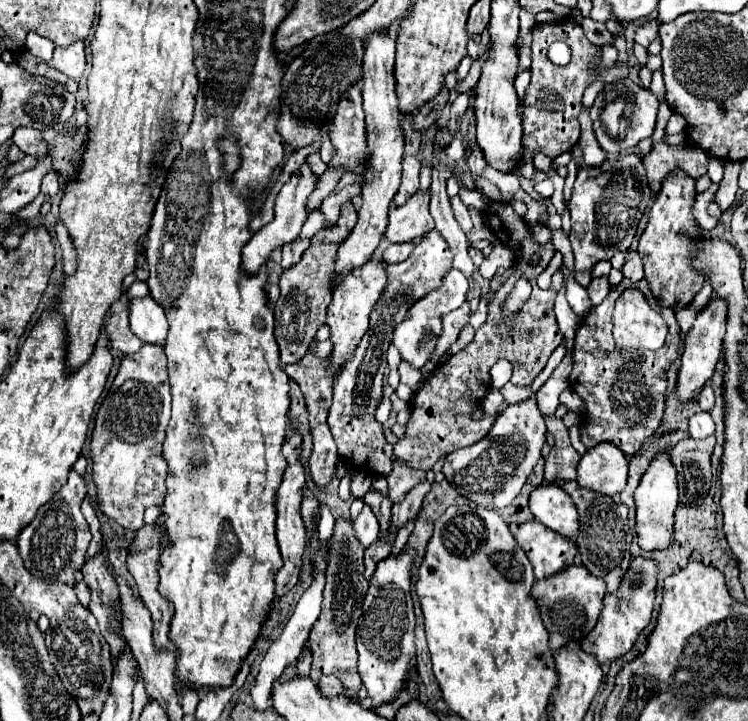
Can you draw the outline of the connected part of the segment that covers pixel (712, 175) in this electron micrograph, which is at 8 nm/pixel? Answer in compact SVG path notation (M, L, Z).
M709 159L707 166L707 175L713 183L720 183L724 175L723 163L717 159Z

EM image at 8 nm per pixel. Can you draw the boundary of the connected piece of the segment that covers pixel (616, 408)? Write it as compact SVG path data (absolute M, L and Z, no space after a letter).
M623 279L619 287L615 287L601 305L593 307L581 327L577 329L575 347L573 347L573 369L569 375L571 389L583 399L585 413L581 423L581 441L587 449L599 443L613 443L617 445L625 457L633 457L645 443L645 439L653 437L661 425L663 407L665 407L665 389L667 389L667 369L677 359L677 343L679 343L679 327L673 315L663 315L669 333L665 345L659 351L645 351L645 349L617 349L611 329L613 305L617 297L625 289L639 289L649 291L647 281L641 279L631 283Z

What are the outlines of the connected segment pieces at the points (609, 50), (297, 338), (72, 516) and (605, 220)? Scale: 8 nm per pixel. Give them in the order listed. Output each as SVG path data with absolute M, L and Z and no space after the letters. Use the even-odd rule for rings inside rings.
M611 45L602 47L602 64L601 69L606 69L615 64L618 57L618 51Z
M309 245L309 249L303 253L301 261L289 269L289 273L283 273L279 279L281 297L275 303L275 339L281 353L281 363L297 363L305 357L305 353L311 347L315 331L325 323L327 317L327 305L331 299L329 293L329 277L333 273L333 257L337 253L339 245Z
M73 469L69 471L69 481L67 485L53 497L49 503L45 503L37 517L21 531L17 539L17 549L23 559L25 569L45 581L45 583L55 583L61 581L65 585L75 585L75 571L83 567L85 561L85 551L91 541L89 525L81 513L81 503L85 499L85 481L81 475L77 475Z
M629 153L623 155L619 159L607 159L601 167L581 167L577 173L577 181L573 187L573 197L569 199L569 211L571 211L571 231L569 231L569 241L573 247L573 255L575 255L575 281L581 287L587 287L591 283L591 269L595 263L611 259L615 251L627 251L635 231L637 231L637 223L645 211L645 207L649 207L651 203L651 191L647 187L647 179L645 179L645 167L639 159L637 153Z

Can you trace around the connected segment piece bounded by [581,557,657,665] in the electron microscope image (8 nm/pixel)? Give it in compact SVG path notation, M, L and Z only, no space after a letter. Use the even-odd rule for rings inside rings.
M643 557L633 559L629 565L629 571L625 573L625 577L621 581L621 589L613 595L605 595L601 617L599 617L595 629L581 641L581 649L585 649L585 653L593 655L599 661L599 665L611 663L611 661L623 657L627 651L631 651L633 643L637 641L637 635L651 621L655 585L657 585L657 565Z

